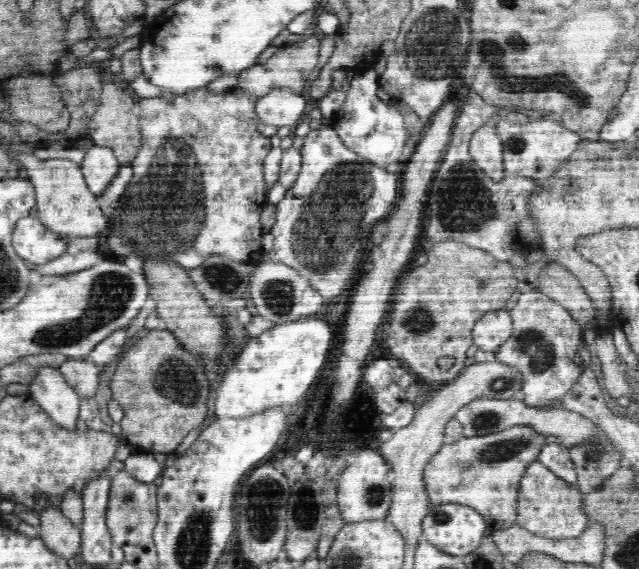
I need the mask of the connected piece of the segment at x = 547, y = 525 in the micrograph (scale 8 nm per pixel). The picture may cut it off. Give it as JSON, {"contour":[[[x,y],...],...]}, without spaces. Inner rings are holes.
{"contour":[[[539,460],[528,463],[516,493],[516,524],[545,538],[576,538],[590,525],[583,510],[583,497],[571,482],[563,481]]]}

